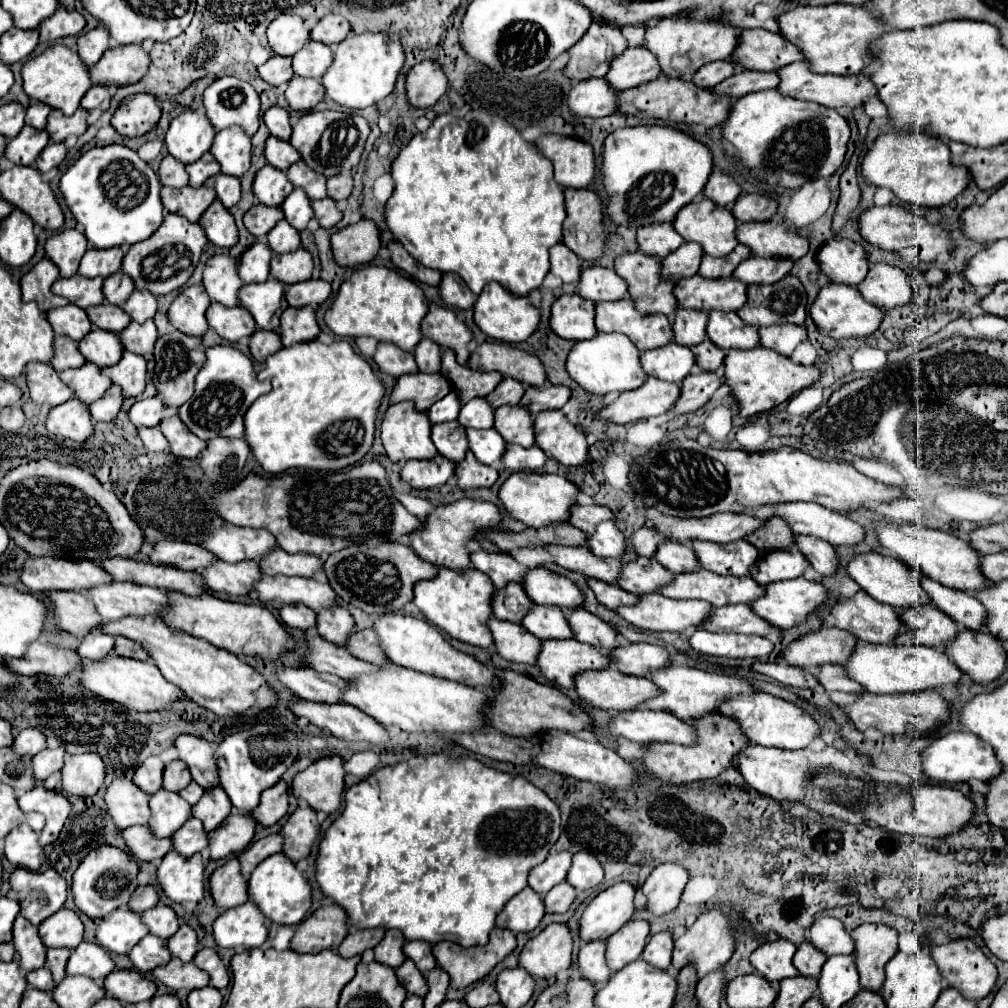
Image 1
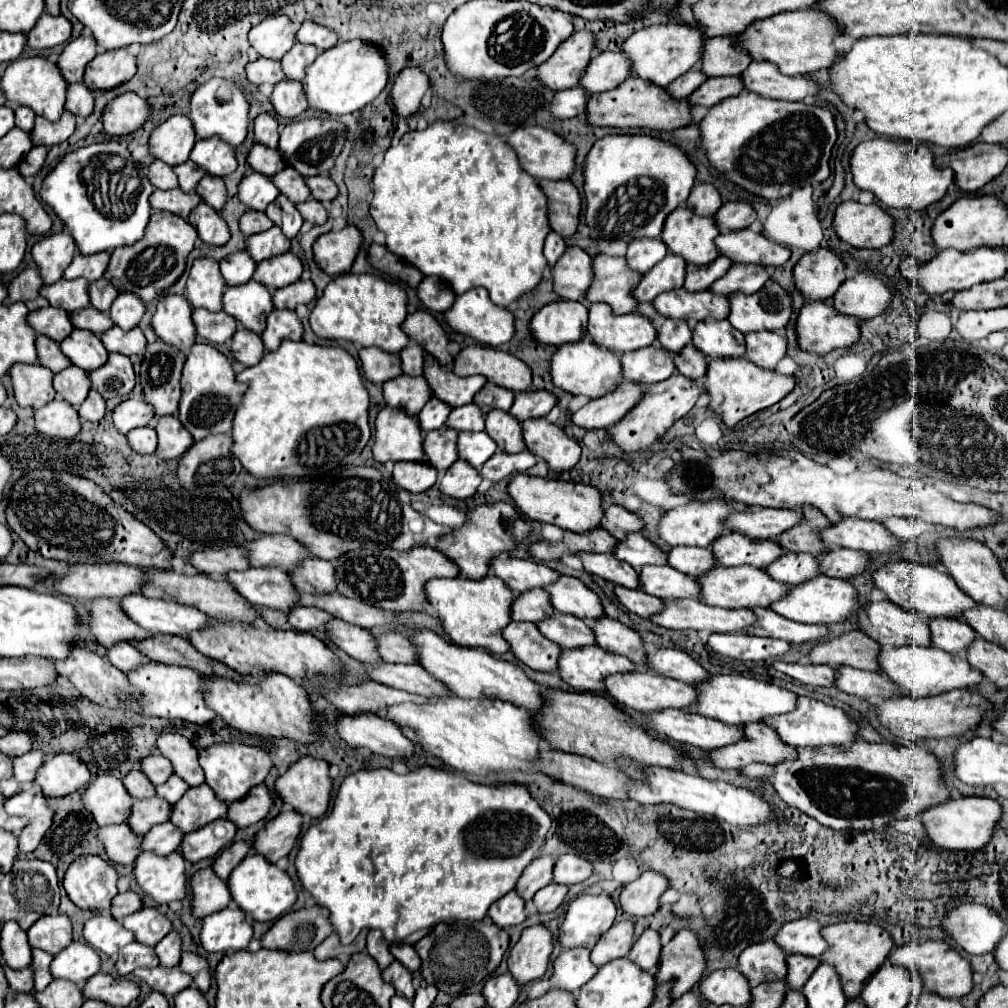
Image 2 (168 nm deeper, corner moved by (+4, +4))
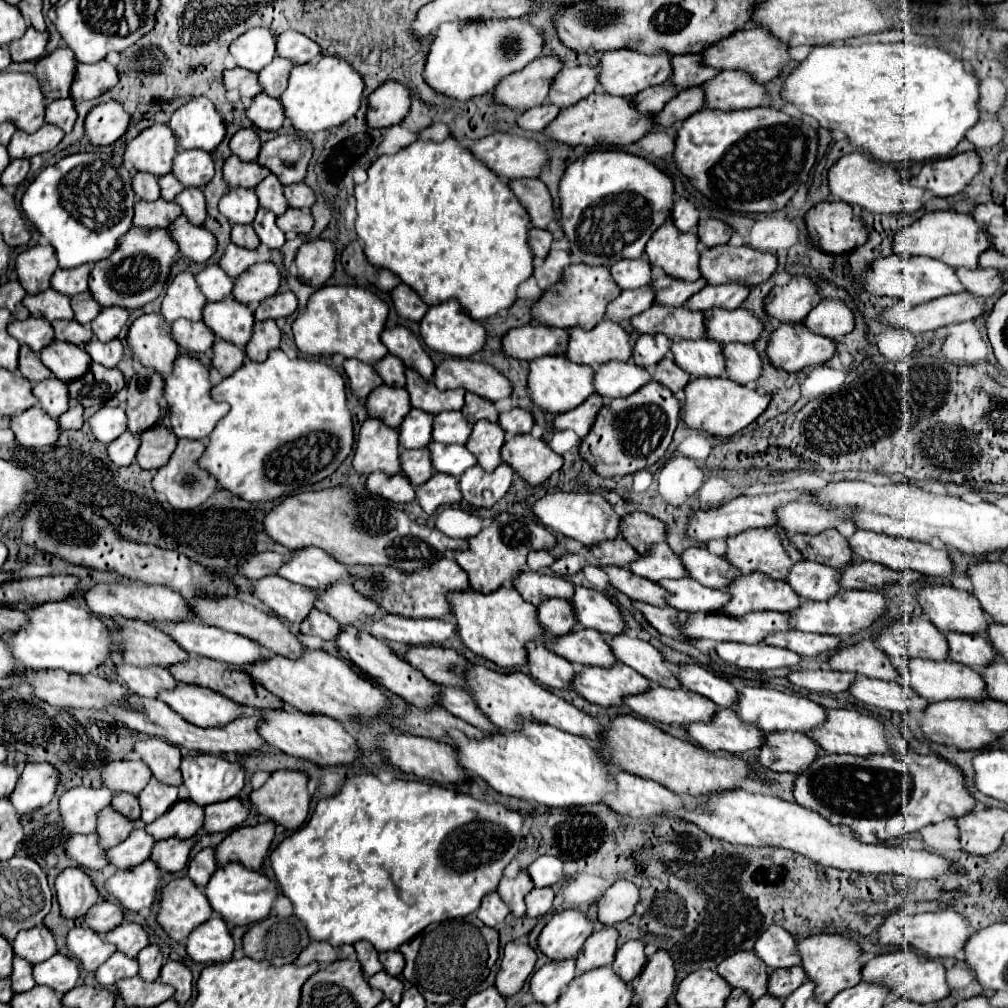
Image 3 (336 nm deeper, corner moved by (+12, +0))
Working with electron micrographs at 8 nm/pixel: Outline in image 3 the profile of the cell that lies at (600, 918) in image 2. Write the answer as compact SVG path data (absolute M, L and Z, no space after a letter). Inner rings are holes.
M578 910L554 914L538 936L538 948L550 960L576 958L584 940L592 934L592 922Z

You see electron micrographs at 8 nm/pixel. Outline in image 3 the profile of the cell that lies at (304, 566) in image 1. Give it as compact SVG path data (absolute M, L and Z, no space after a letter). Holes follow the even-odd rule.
M334 584L328 592L322 592L316 600L316 608L330 614L342 626L358 626L372 616L384 616L386 612L372 600L352 588L352 584Z

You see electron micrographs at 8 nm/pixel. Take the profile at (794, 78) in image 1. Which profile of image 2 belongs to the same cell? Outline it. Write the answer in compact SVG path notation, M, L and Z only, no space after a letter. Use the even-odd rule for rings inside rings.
M752 62L742 80L750 92L758 92L764 98L776 100L804 100L806 96L818 96L820 86L808 76L784 76L772 62Z

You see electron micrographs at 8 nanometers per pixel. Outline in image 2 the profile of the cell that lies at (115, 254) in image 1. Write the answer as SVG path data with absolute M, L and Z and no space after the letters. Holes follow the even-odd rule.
M96 252L92 256L84 256L84 254L76 254L72 264L66 268L64 278L74 280L74 278L86 278L90 282L100 280L108 268L110 262L110 252Z

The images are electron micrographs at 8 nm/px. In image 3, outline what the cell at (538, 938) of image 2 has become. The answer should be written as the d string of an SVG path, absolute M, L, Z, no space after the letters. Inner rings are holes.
M508 942L504 946L504 956L500 960L500 970L496 974L496 990L508 998L522 990L524 982L532 974L536 964L536 952L528 944Z

